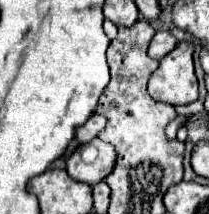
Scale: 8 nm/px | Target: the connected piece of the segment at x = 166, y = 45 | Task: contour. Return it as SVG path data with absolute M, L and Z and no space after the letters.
M157 32L149 44L149 56L155 60L161 60L163 56L167 56L173 48L177 46L175 36L171 36L169 32Z

